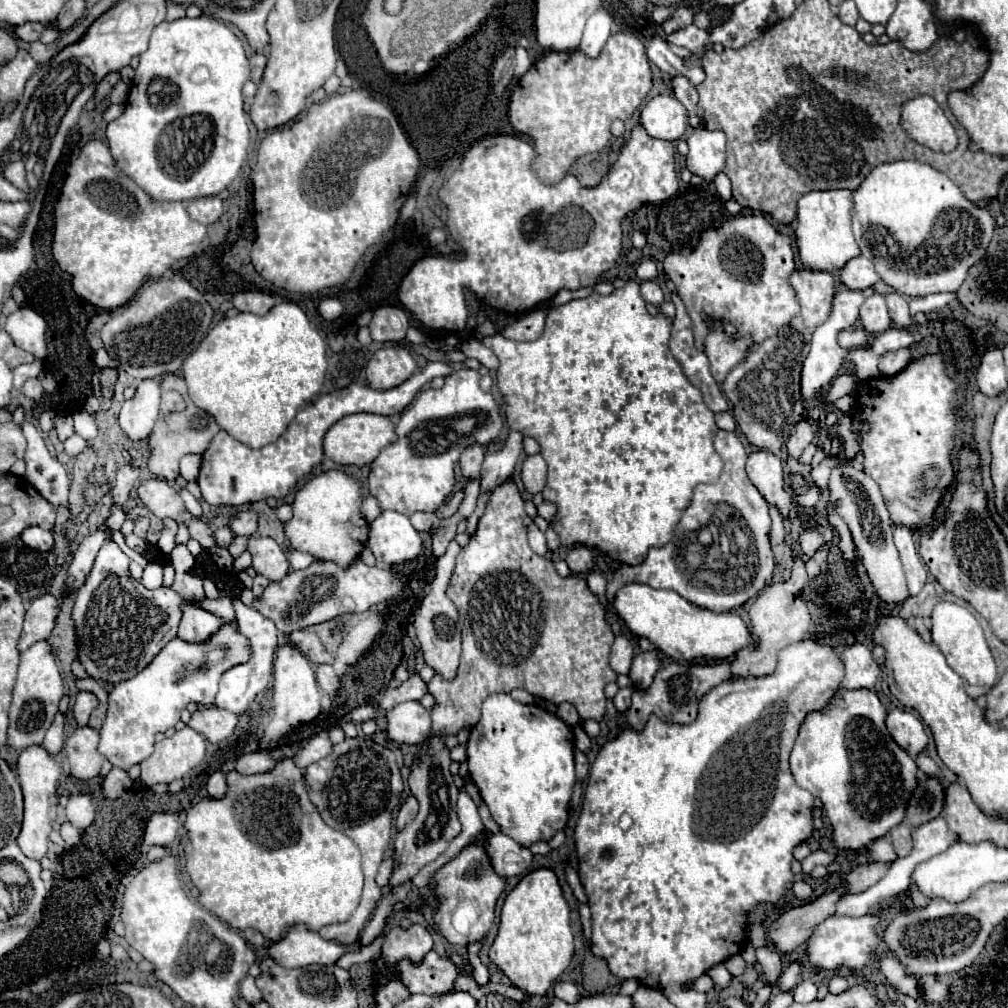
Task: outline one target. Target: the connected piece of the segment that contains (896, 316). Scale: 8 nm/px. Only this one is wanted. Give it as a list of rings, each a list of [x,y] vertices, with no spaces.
[[[890,293],[886,295],[886,303],[888,303],[888,311],[890,311],[890,319],[894,321],[896,327],[912,327],[912,317],[908,311],[908,301],[906,297],[902,297],[900,293]]]

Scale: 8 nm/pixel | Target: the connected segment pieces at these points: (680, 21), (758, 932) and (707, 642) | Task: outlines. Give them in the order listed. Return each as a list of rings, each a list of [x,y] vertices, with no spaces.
[[[682,7],[682,9],[676,9],[674,15],[662,25],[664,33],[666,35],[672,35],[684,27],[688,27],[692,23],[692,13],[694,13],[694,7]]]
[[[752,925],[752,927],[748,929],[748,939],[750,939],[750,943],[752,943],[756,949],[758,949],[758,947],[764,947],[764,945],[770,943],[768,937],[766,937],[764,927],[760,927],[760,925]]]
[[[628,583],[616,593],[614,607],[618,611],[618,617],[634,635],[650,639],[662,653],[678,661],[730,659],[740,649],[758,647],[758,637],[746,627],[746,621],[738,613],[716,613],[698,607],[674,591],[652,589],[642,583]]]

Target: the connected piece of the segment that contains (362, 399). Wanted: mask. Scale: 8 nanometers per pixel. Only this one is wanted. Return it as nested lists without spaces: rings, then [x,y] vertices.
[[[436,361],[436,363],[428,363],[424,367],[424,371],[418,371],[408,381],[404,381],[402,385],[388,389],[388,391],[374,391],[370,387],[352,383],[344,389],[334,391],[334,393],[320,395],[310,405],[306,405],[304,409],[298,411],[298,415],[294,417],[290,427],[284,431],[284,435],[280,435],[280,439],[276,443],[270,443],[264,449],[256,449],[256,451],[248,449],[240,441],[232,439],[226,431],[220,431],[202,455],[198,485],[200,485],[204,501],[214,507],[240,507],[246,503],[264,501],[268,497],[284,499],[296,487],[296,483],[310,477],[314,467],[318,467],[322,463],[322,459],[324,459],[322,441],[324,441],[326,431],[334,423],[338,423],[342,417],[346,417],[350,413],[358,413],[358,411],[378,413],[378,415],[398,415],[412,403],[414,395],[420,391],[422,385],[430,383],[434,377],[450,375],[450,371],[452,371],[450,363]]]

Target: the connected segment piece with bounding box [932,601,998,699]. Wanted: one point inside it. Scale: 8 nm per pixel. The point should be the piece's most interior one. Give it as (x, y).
(955, 630)

